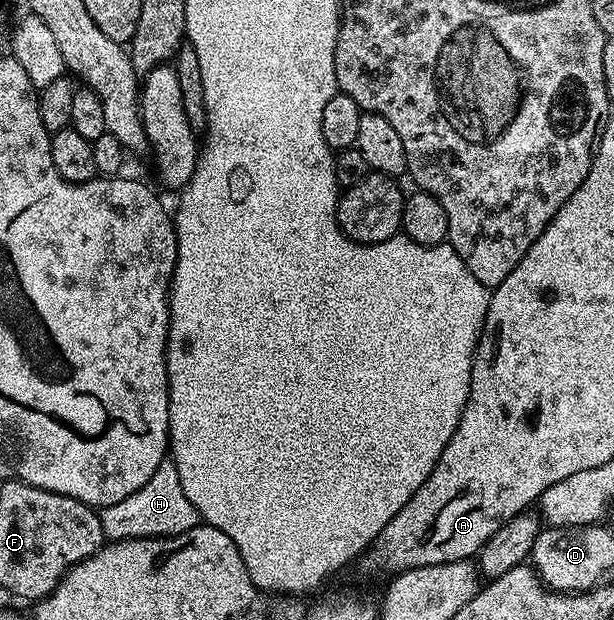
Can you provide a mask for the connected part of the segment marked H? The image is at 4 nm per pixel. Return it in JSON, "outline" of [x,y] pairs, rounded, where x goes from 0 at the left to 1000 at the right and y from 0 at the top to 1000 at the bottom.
{"outline":[[[269,742],[249,768],[225,790],[189,813],[161,824],[171,866],[178,873],[212,868],[280,866],[313,855],[322,845],[324,829],[296,789],[287,750]]]}

